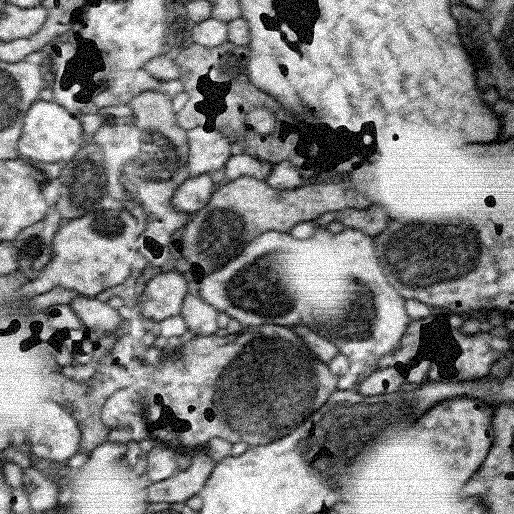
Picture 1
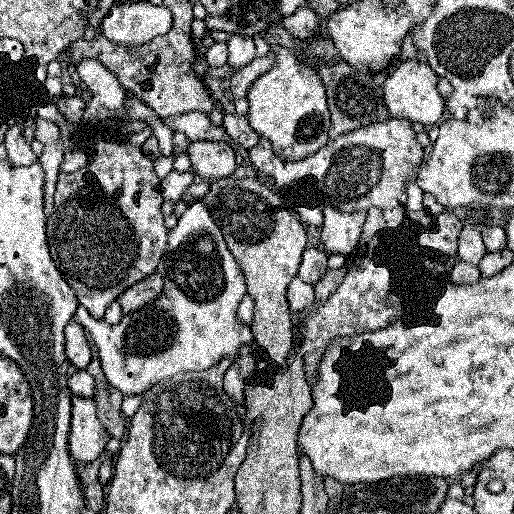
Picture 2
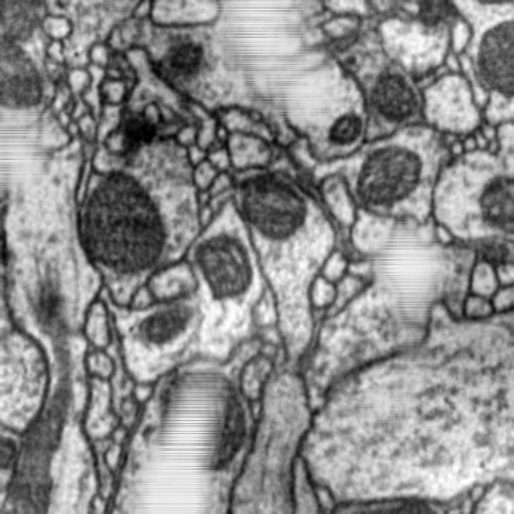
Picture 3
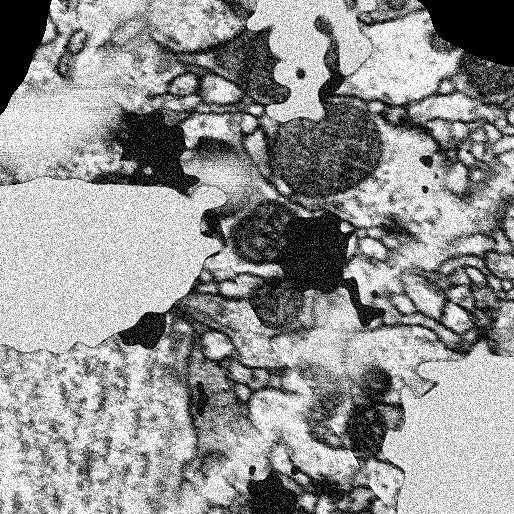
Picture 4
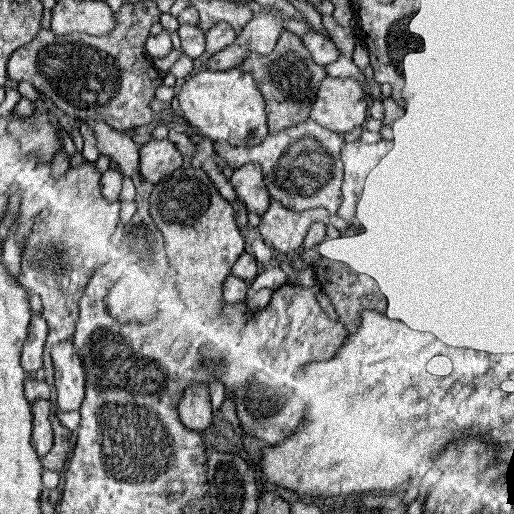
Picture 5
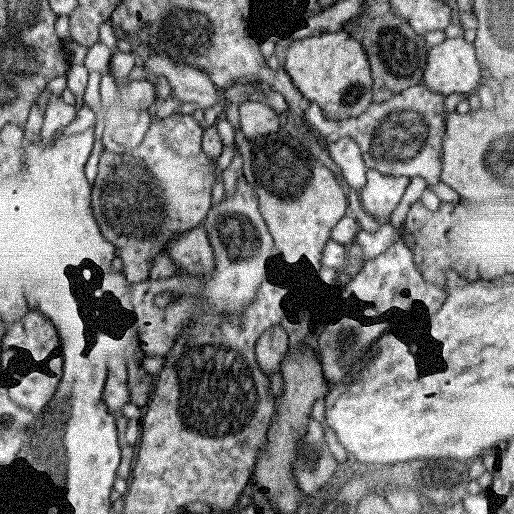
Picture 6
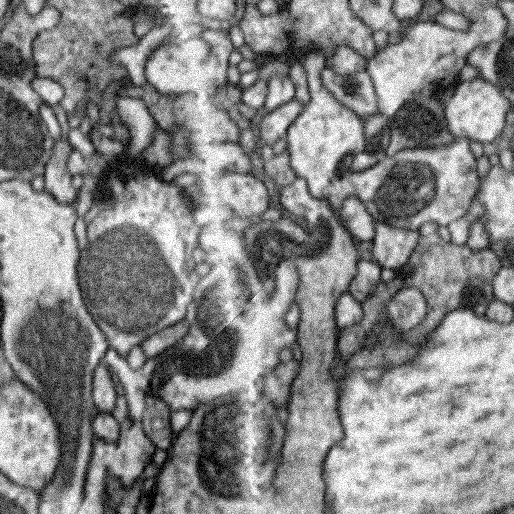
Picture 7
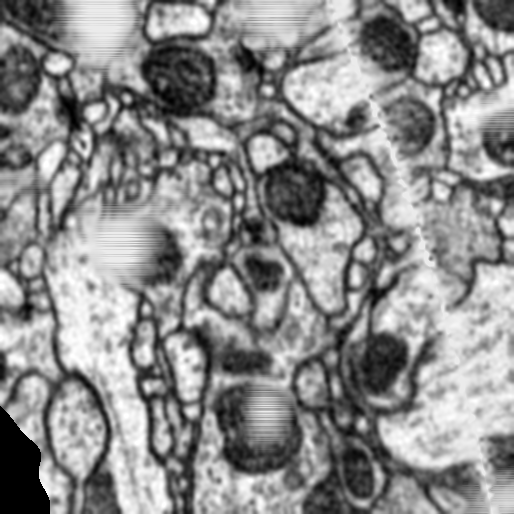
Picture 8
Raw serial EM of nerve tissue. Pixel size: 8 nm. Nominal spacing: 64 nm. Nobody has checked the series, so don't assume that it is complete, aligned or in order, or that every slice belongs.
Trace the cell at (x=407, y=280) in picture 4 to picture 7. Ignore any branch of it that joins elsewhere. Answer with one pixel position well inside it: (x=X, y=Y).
(x=275, y=125)

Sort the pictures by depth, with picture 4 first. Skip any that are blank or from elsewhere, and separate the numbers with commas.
4, 1, 7, 2, 3, 6, 8, 5

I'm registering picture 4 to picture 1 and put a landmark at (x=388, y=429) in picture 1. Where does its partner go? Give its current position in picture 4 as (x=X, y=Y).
(x=238, y=48)

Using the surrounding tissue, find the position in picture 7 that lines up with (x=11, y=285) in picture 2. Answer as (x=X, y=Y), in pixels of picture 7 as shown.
(x=41, y=324)

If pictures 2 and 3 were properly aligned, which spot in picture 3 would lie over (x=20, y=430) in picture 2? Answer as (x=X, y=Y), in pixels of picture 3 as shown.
(x=34, y=406)

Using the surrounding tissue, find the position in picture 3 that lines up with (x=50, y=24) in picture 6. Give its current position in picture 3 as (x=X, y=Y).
(x=45, y=50)

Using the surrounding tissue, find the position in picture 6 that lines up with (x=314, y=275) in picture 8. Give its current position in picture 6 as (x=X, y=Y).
(x=289, y=248)

